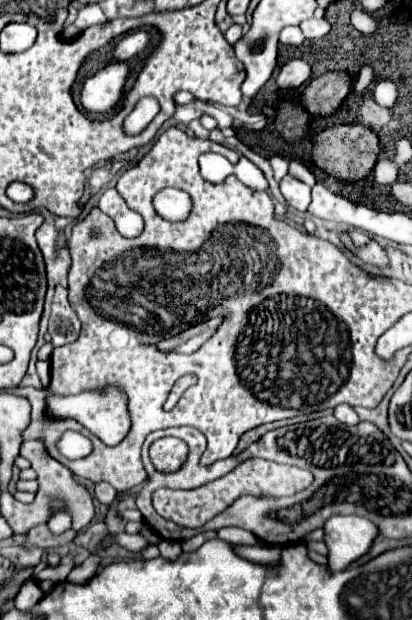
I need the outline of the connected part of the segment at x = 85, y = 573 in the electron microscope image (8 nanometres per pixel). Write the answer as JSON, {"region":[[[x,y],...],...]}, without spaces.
{"region":[[[90,555],[81,565],[72,569],[67,581],[74,584],[83,584],[96,575],[96,567],[100,563],[98,555]]]}

